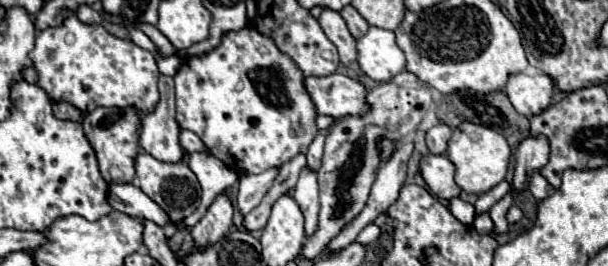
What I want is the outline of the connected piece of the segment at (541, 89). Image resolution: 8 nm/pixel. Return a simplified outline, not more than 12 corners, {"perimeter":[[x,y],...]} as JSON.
{"perimeter":[[515,74],[505,88],[527,118],[549,108],[555,90],[547,74]]}

